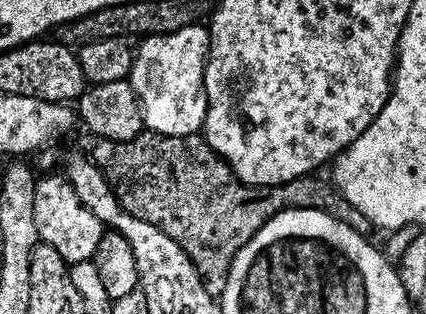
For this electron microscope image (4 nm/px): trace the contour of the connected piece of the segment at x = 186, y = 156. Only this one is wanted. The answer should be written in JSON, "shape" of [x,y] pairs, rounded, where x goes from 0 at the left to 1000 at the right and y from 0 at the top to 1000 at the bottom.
{"shape":[[[338,414],[312,449],[270,449],[225,427],[202,424],[192,475],[232,541],[242,545],[268,580],[282,576],[298,618],[293,650],[308,678],[343,707],[378,726],[399,761],[415,768],[425,793],[446,818],[467,869],[481,930],[507,949],[521,946],[528,904],[535,901],[538,854],[556,815],[556,803],[594,758],[627,704],[662,669],[761,669],[782,682],[803,707],[826,720],[831,732],[862,739],[873,729],[866,697],[775,576],[749,561],[690,567],[657,592],[589,592],[577,589],[545,548],[542,532],[495,465],[484,436],[465,427],[434,433],[397,433],[362,427]]]}

